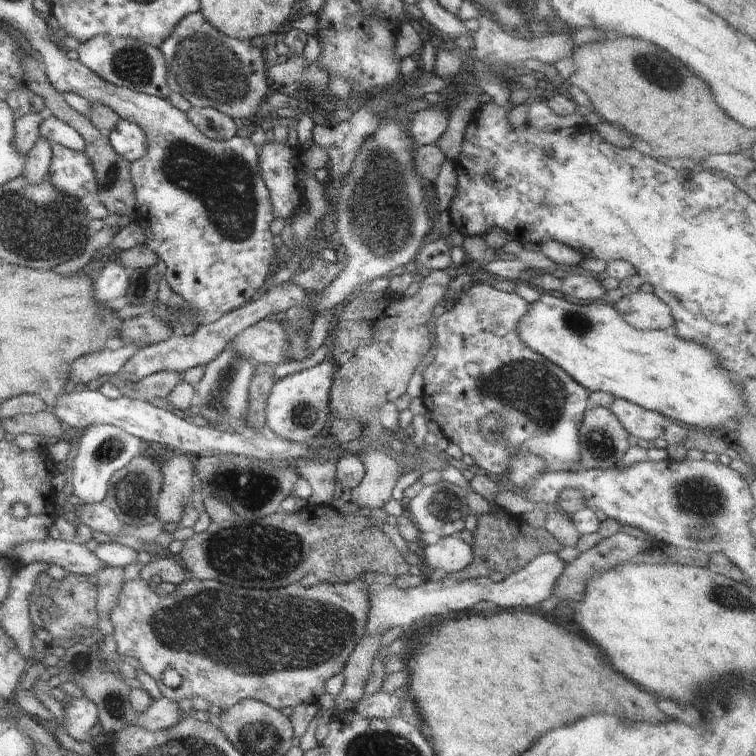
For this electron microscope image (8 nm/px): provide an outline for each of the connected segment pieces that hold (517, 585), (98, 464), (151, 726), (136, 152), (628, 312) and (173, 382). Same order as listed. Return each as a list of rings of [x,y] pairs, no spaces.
[[[555,553],[540,554],[526,566],[516,568],[513,574],[506,575],[502,582],[493,582],[486,577],[458,580],[451,573],[442,581],[434,580],[423,586],[410,589],[398,589],[396,586],[380,585],[373,592],[371,618],[367,630],[369,633],[382,631],[383,634],[395,626],[405,627],[421,624],[425,619],[443,618],[446,614],[471,610],[479,602],[488,602],[492,607],[516,611],[519,608],[536,607],[538,603],[551,596],[551,589],[564,571],[566,564]]]
[[[95,425],[86,428],[77,446],[78,454],[72,462],[72,492],[80,500],[91,504],[105,501],[109,481],[116,470],[122,469],[132,458],[146,453],[149,448],[149,444],[144,440],[111,425]]]
[[[165,697],[154,700],[147,710],[138,714],[138,726],[151,732],[171,728],[183,717],[179,704]]]
[[[120,119],[120,122],[106,135],[113,150],[127,162],[135,162],[146,153],[147,139],[144,130],[130,120]]]
[[[626,291],[624,297],[615,305],[618,314],[629,326],[639,330],[661,329],[672,335],[676,334],[671,308],[653,293]]]
[[[161,371],[133,383],[134,393],[130,399],[149,402],[155,398],[164,399],[183,381],[183,372]]]

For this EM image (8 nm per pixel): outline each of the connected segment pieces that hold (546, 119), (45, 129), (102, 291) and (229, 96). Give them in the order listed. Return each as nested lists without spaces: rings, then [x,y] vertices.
[[[546,102],[532,103],[528,108],[527,124],[533,125],[540,130],[556,132],[570,127],[586,124],[585,116],[576,111],[574,114],[559,115],[550,110]]]
[[[45,113],[40,124],[40,137],[43,137],[52,146],[60,144],[75,151],[84,151],[85,143],[82,136],[66,122],[61,122],[53,115]]]
[[[115,257],[105,261],[106,266],[98,274],[94,290],[96,290],[96,298],[100,298],[102,302],[108,302],[109,306],[117,298],[126,295],[130,273],[119,264]]]
[[[200,11],[184,16],[172,34],[160,44],[166,61],[166,80],[171,92],[178,92],[197,107],[212,107],[248,122],[266,98],[270,80],[265,64],[265,50],[250,44],[249,39],[230,38],[216,30]]]

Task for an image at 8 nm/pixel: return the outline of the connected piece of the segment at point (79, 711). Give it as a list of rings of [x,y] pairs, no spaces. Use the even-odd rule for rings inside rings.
[[[87,697],[74,698],[69,705],[65,705],[66,715],[60,726],[68,731],[74,739],[87,739],[90,729],[99,722],[98,706]]]

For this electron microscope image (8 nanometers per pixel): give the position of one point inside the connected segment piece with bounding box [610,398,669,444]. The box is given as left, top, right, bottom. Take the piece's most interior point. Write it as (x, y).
(647, 426)

